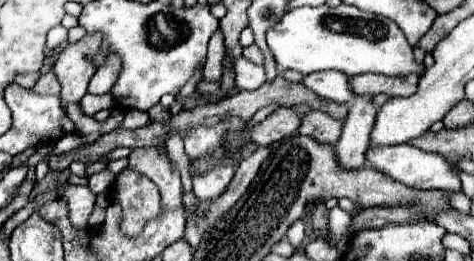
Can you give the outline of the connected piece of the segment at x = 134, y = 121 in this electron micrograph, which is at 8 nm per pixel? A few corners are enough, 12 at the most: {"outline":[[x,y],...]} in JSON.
{"outline":[[128,111],[122,127],[136,129],[150,123],[148,113]]}

